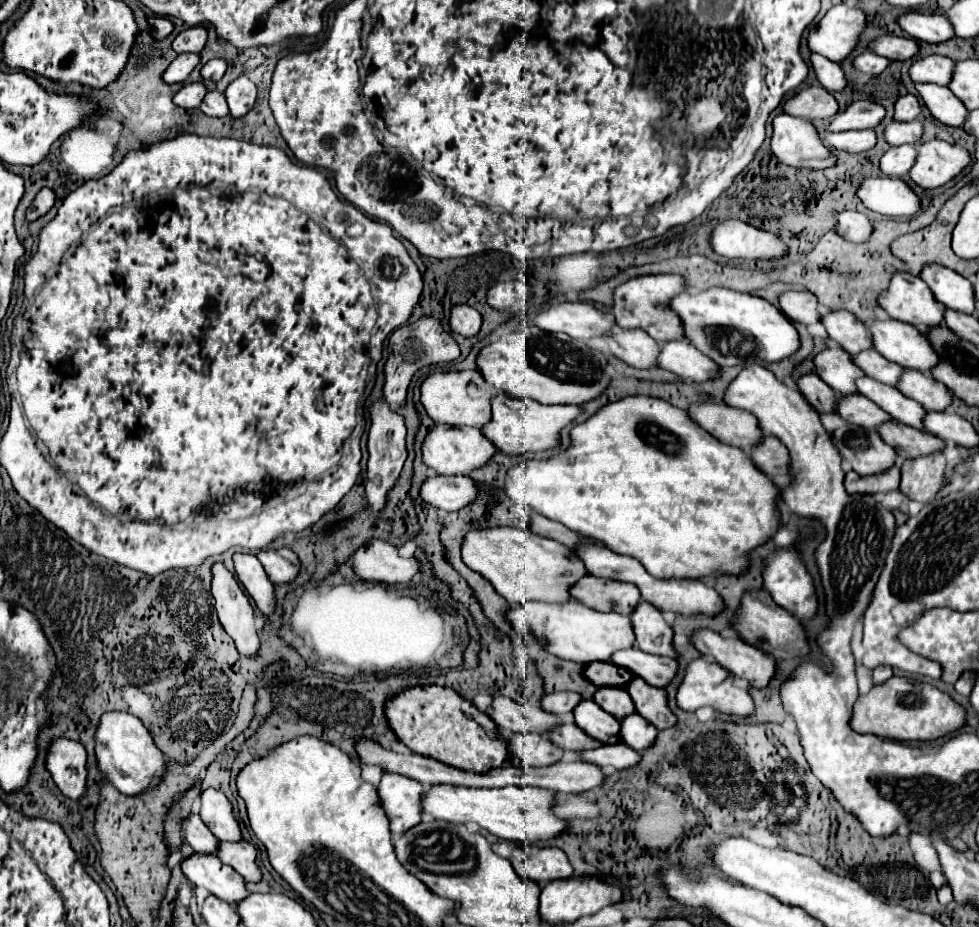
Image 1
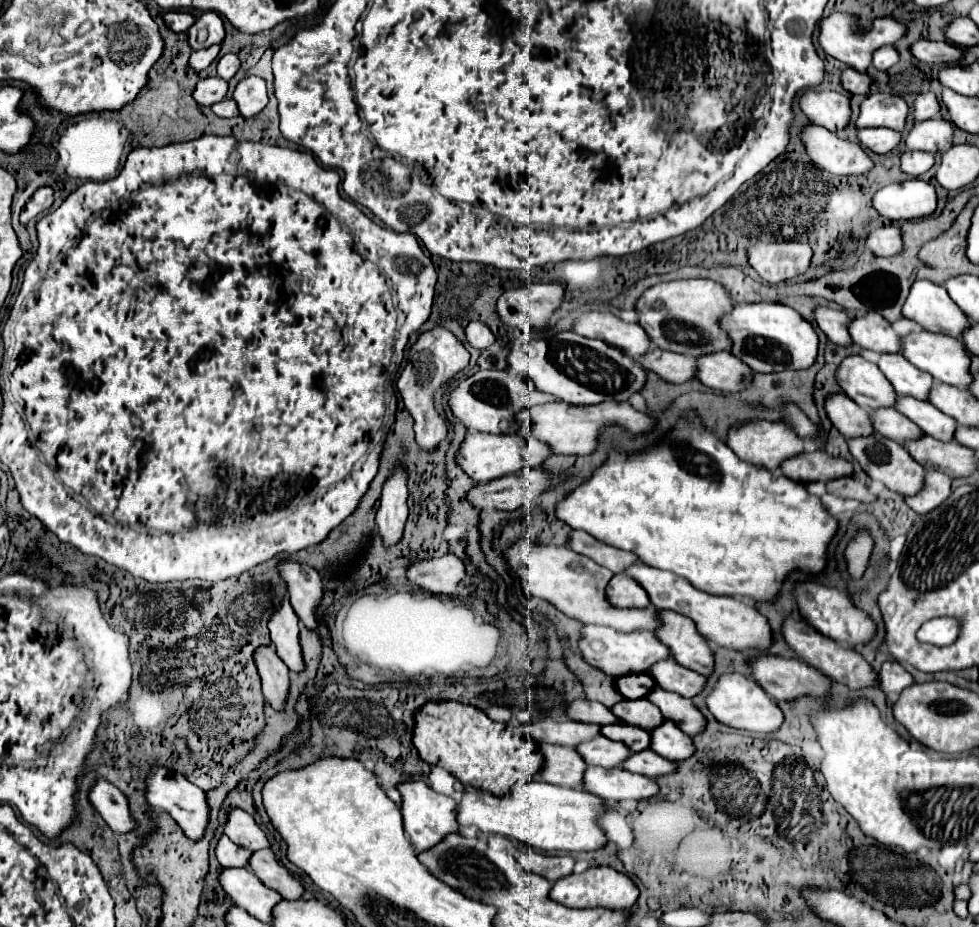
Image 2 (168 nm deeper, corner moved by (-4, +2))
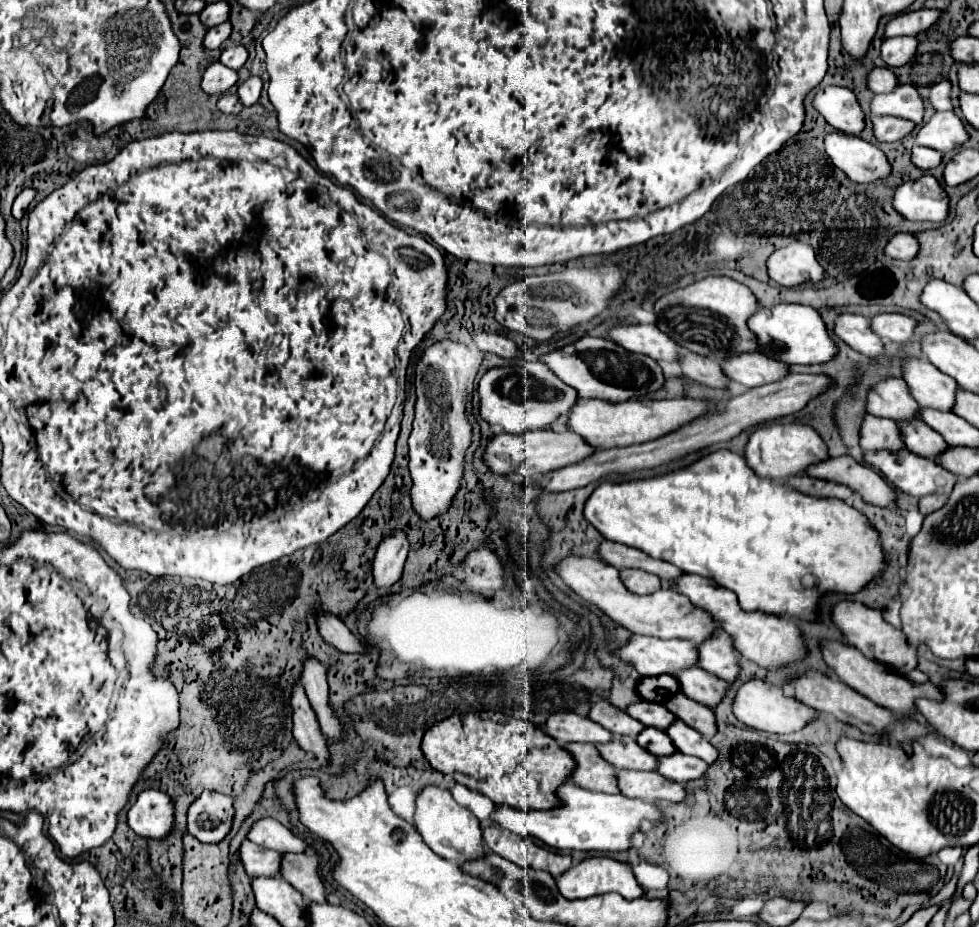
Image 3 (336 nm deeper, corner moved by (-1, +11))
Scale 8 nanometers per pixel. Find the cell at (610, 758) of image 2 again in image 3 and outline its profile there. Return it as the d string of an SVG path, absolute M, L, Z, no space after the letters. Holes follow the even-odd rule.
M615 736L609 744L597 746L597 750L617 770L657 770L657 756L645 752L629 736Z

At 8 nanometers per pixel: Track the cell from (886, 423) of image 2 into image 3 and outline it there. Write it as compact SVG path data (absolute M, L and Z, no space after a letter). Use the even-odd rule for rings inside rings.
M923 420L903 422L903 424L899 424L899 428L905 438L907 448L917 456L935 458L941 452L947 452L947 448L949 448L949 444L943 440L943 436L937 434L933 428L929 428Z

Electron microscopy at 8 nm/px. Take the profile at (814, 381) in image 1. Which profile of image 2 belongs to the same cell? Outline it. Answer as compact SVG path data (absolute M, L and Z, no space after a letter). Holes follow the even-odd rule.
M844 393L826 395L824 409L826 409L832 425L844 437L858 437L858 435L864 435L864 433L872 433L872 421L868 421L868 411L858 407Z

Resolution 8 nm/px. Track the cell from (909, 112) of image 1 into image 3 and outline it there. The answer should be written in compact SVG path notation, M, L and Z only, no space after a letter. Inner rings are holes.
M941 80L939 84L931 86L929 102L931 102L931 106L935 110L953 110L953 102L951 102L951 82L949 80Z

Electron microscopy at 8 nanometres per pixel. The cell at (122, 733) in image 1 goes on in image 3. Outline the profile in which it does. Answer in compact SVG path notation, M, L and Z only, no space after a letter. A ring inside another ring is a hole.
M203 792L189 808L187 830L197 840L219 844L231 830L235 816L233 798L217 792Z

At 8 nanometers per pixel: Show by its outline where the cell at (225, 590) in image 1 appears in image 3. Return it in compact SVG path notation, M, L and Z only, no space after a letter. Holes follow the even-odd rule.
M299 684L293 690L291 706L293 706L293 736L295 736L295 742L299 744L301 750L311 752L319 760L319 764L327 766L329 760L331 760L327 740L323 738L317 716L315 716L313 708L307 700L307 694L305 694L303 686L299 686Z

